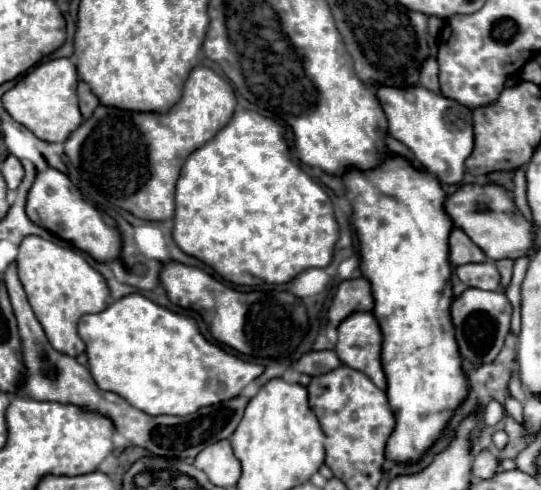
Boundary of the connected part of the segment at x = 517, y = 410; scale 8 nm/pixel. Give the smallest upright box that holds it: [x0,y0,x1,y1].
[505,397,523,423]

